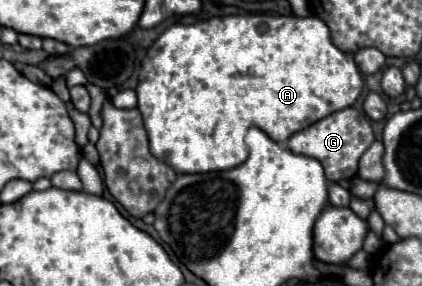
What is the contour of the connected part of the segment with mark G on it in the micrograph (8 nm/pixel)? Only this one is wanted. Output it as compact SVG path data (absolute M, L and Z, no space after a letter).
M348 107L348 109L336 111L328 117L324 117L322 121L316 121L314 125L294 133L286 145L294 153L318 159L326 171L328 181L344 181L344 179L356 177L358 161L372 143L374 143L374 131L368 123L368 117L360 111L356 111L354 107Z

